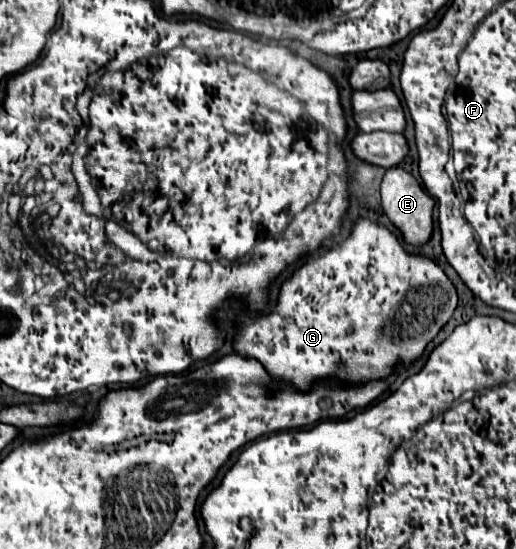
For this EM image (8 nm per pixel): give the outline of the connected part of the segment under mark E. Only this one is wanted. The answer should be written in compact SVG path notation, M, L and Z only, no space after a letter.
M399 166L387 170L387 174L383 176L383 182L381 182L381 204L383 204L385 216L393 222L393 226L397 226L401 230L403 240L407 244L419 248L431 240L435 200L419 186L419 182L409 172L405 172Z

